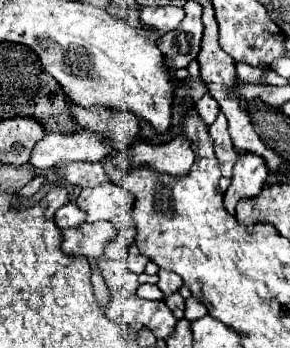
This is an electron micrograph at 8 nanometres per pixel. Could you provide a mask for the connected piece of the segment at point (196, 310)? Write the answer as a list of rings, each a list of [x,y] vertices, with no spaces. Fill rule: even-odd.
[[[191,296],[185,301],[184,318],[190,322],[193,322],[199,318],[202,318],[207,314],[206,307],[198,301],[195,297]]]

